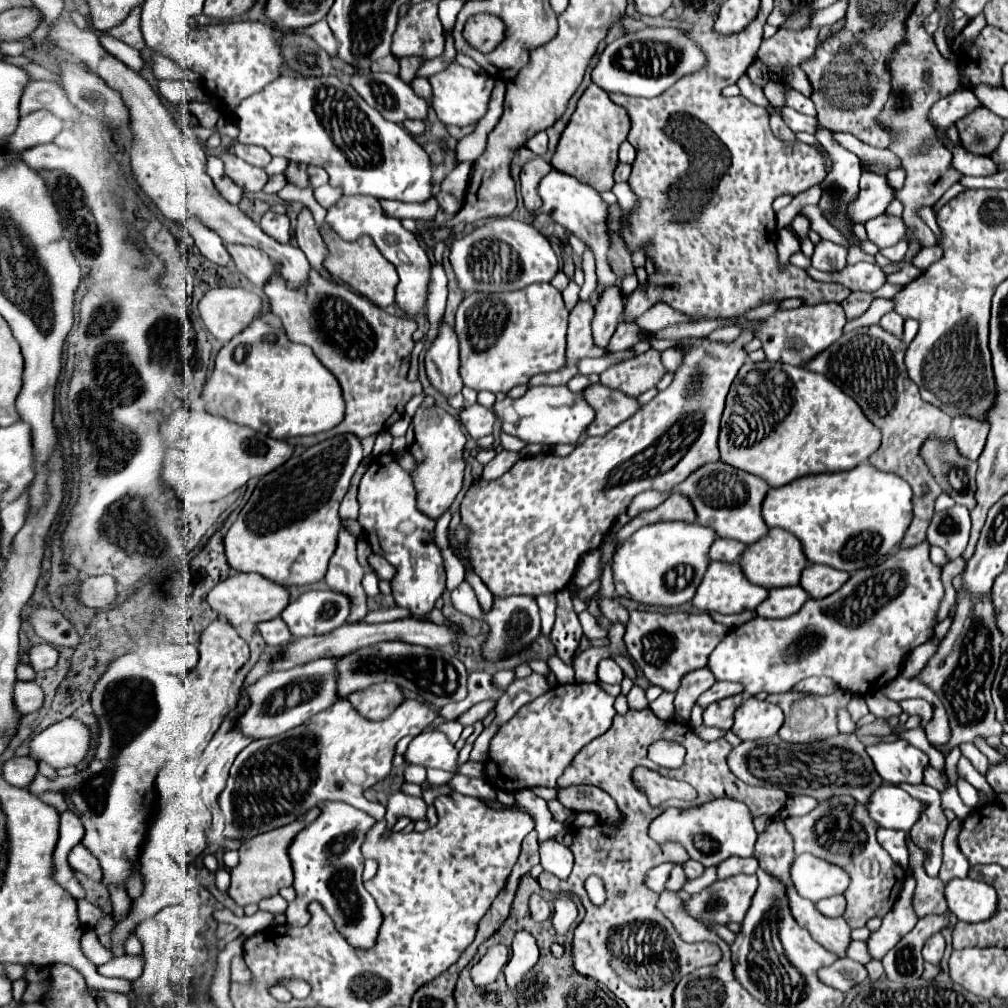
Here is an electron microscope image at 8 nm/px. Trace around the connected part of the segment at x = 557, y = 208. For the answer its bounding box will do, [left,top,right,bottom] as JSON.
[539,170,617,294]

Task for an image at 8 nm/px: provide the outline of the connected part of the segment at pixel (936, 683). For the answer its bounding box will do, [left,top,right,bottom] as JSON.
[915,594,1003,756]

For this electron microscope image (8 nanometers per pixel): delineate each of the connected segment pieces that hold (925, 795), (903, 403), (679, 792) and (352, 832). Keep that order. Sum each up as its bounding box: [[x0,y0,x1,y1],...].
[[901,784,948,876],[807,324,951,548],[633,767,697,807],[287,802,383,950]]

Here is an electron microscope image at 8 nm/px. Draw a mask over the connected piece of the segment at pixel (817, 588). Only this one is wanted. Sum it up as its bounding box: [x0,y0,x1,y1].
[799,564,847,598]

